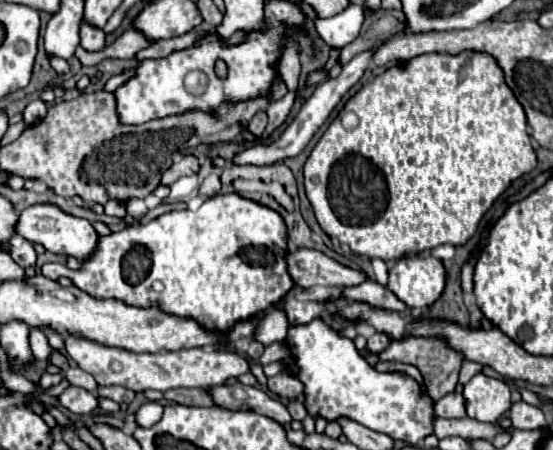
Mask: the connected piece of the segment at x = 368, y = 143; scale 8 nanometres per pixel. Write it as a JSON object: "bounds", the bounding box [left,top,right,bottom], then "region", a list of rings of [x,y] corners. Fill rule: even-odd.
{"bounds":[305,52,537,262],"region":[[[461,52],[457,56],[449,54],[423,54],[417,56],[403,66],[389,68],[385,74],[373,78],[367,86],[363,86],[341,110],[341,114],[329,124],[321,140],[315,144],[313,152],[309,154],[305,162],[305,192],[307,198],[313,206],[315,218],[319,226],[329,234],[329,238],[339,240],[341,244],[347,244],[353,254],[367,256],[367,258],[381,258],[385,262],[395,262],[403,256],[419,254],[423,250],[431,250],[439,244],[451,244],[451,246],[461,246],[465,244],[479,228],[481,218],[485,212],[493,206],[493,202],[511,186],[513,180],[521,178],[523,174],[529,174],[537,166],[537,156],[535,150],[531,148],[529,134],[527,134],[527,118],[521,108],[521,104],[515,100],[513,92],[505,84],[503,72],[497,66],[497,62],[479,52]],[[345,112],[355,112],[359,116],[359,126],[353,130],[345,130],[341,126],[341,114]]]}

